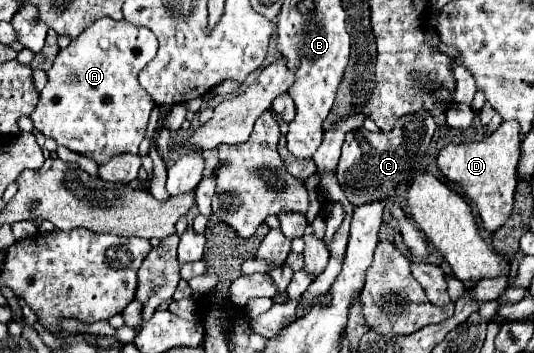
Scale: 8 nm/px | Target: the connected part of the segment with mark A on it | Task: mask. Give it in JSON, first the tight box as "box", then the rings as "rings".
{"box":[30,19,158,163],"rings":[[[98,19],[90,29],[84,29],[78,37],[70,41],[68,47],[60,49],[54,65],[46,71],[48,83],[40,93],[38,105],[32,111],[30,119],[34,127],[46,135],[54,137],[58,145],[68,147],[74,153],[92,157],[96,163],[106,163],[112,155],[118,153],[138,153],[138,145],[144,139],[150,111],[154,107],[152,97],[138,85],[138,73],[154,59],[158,51],[156,35],[146,27],[130,25],[128,21]]]}

